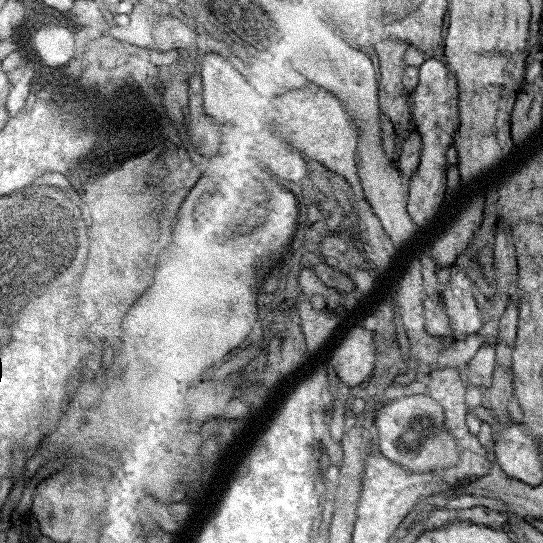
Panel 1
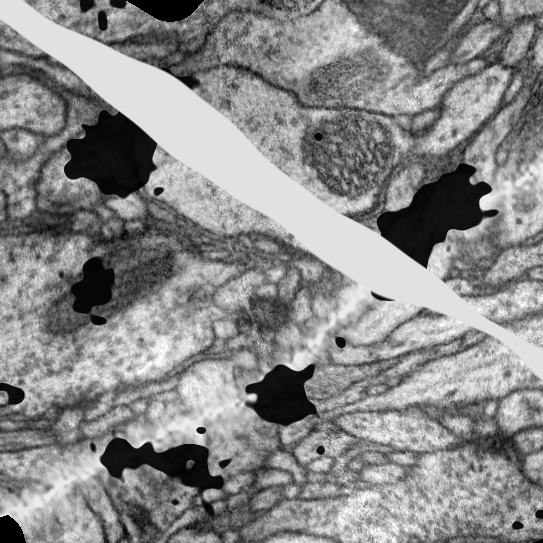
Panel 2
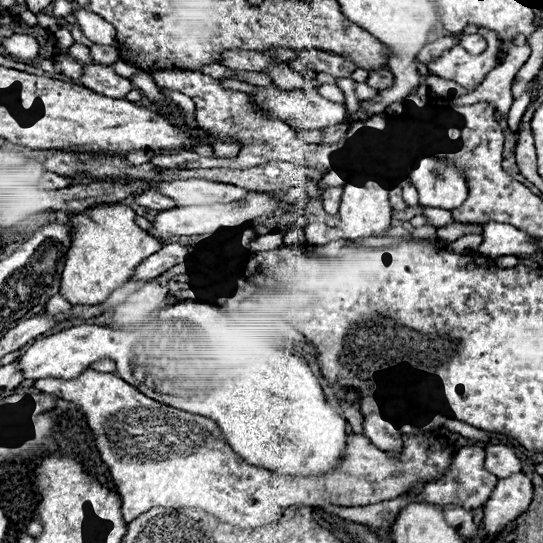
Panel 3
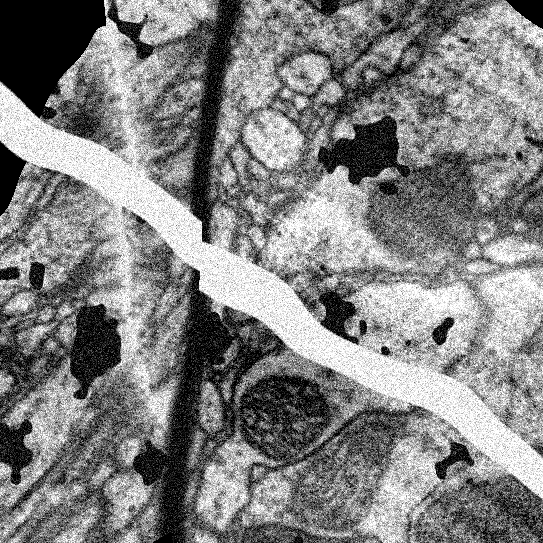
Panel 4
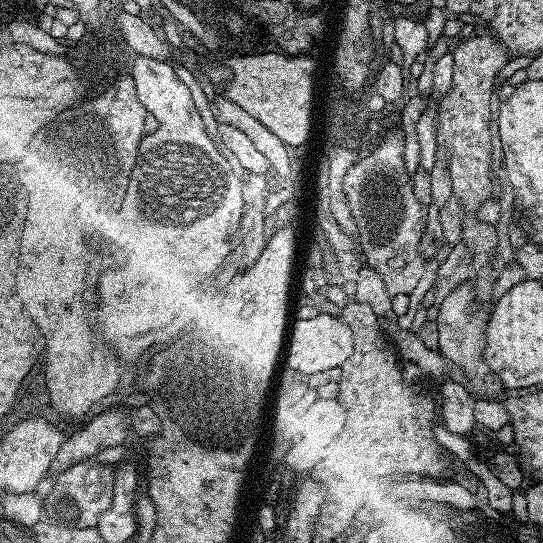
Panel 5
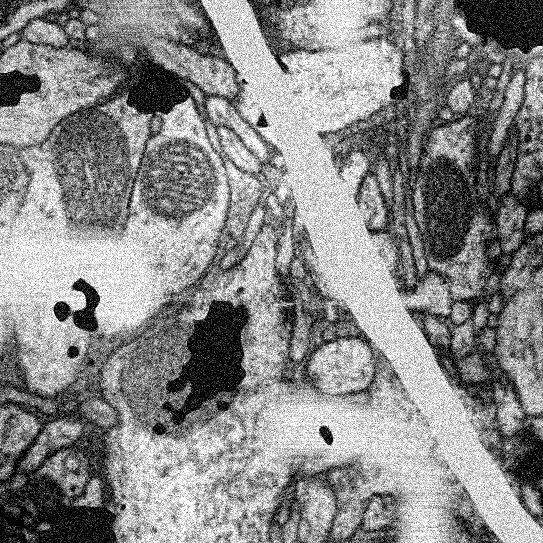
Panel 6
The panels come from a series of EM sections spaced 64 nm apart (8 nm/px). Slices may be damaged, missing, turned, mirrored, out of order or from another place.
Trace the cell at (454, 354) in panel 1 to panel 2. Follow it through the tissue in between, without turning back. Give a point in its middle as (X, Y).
(280, 460)

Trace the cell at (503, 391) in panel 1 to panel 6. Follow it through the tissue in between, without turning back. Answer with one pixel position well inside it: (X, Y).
(487, 337)

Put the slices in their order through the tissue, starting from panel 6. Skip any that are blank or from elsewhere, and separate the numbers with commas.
6, 5, 4, 3, 2, 1

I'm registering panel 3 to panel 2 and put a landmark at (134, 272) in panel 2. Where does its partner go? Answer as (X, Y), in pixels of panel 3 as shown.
(388, 352)

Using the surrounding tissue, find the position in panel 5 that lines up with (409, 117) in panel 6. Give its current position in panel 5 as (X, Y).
(334, 110)

